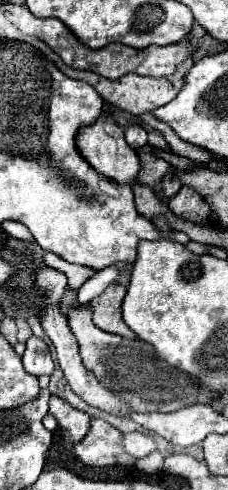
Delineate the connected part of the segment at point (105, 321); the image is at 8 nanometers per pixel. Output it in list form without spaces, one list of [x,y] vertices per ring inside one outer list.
[[[111,285],[99,297],[95,297],[89,303],[93,309],[93,323],[107,333],[115,333],[125,339],[135,339],[133,331],[125,325],[121,317],[123,297],[125,297],[125,287],[121,285]]]

